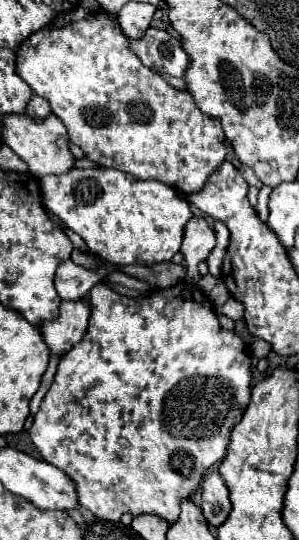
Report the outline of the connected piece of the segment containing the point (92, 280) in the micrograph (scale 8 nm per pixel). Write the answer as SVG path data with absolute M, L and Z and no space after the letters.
M65 261L59 265L55 273L55 289L63 301L81 301L89 295L89 289L99 283L109 273L117 270L117 265L111 262L103 262L98 270L92 271L79 267L75 263Z

